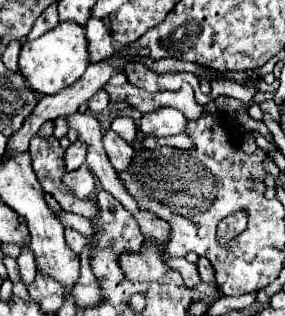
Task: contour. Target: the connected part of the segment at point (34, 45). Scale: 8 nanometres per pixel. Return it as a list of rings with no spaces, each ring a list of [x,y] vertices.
[[[59,23],[35,41],[25,41],[19,55],[19,71],[27,83],[41,95],[55,95],[61,89],[73,85],[87,69],[87,37],[85,27],[79,23]]]

